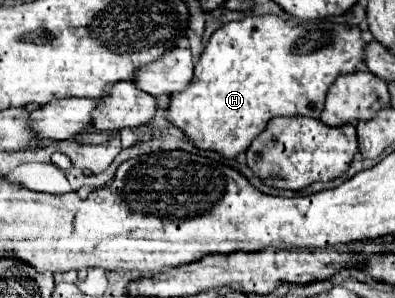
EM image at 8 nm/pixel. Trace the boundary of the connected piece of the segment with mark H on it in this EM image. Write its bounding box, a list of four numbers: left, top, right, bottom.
[167,16,365,158]

